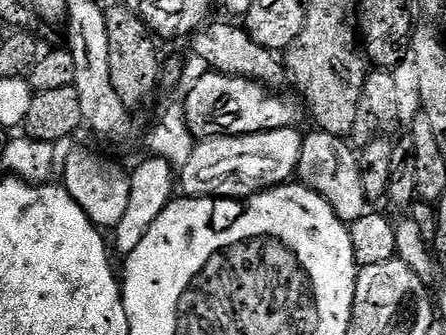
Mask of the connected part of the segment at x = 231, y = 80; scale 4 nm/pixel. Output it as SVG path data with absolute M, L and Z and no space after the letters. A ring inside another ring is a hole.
M214 70L204 71L204 76L192 86L187 92L187 100L182 101L183 113L185 114L185 122L189 126L191 135L199 140L207 140L211 136L248 136L249 134L257 134L258 132L268 132L269 130L277 130L278 128L299 128L302 125L304 116L305 120L305 105L298 95L292 94L292 96L274 96L270 87L259 84L255 80L247 80L243 76L227 76L223 72L217 72Z

